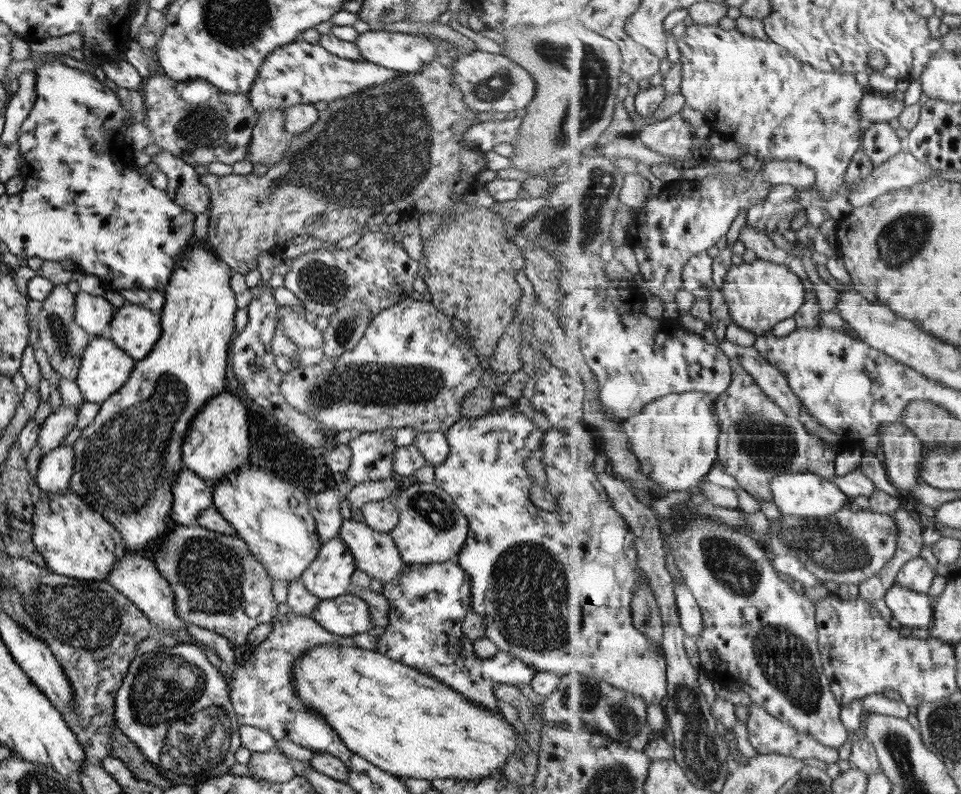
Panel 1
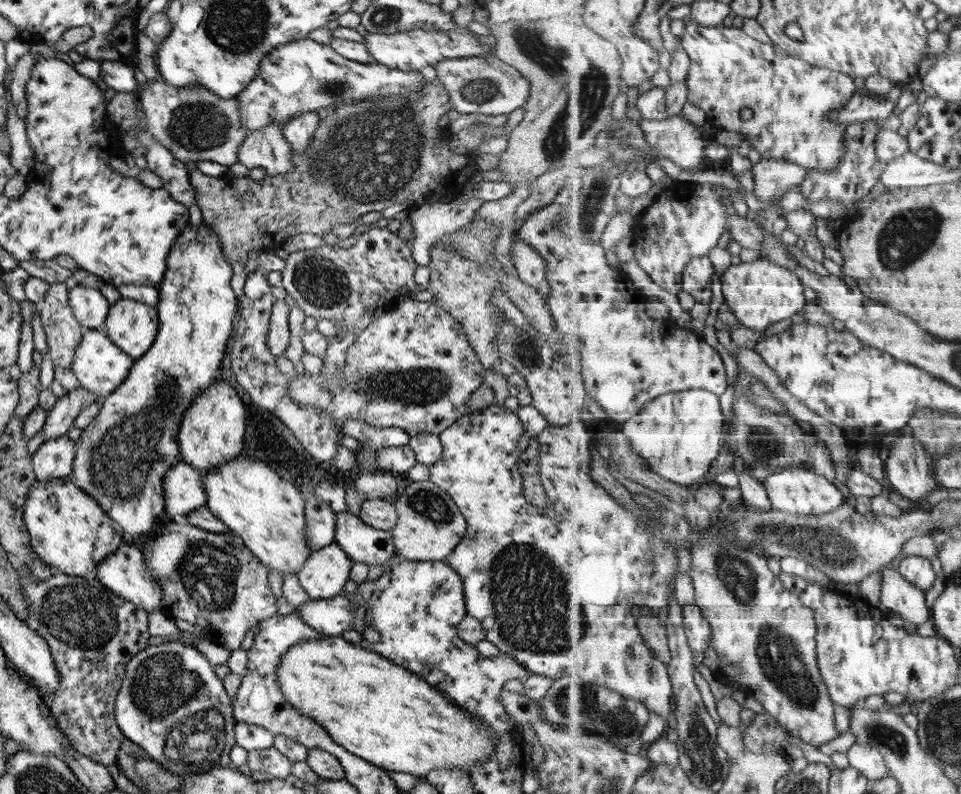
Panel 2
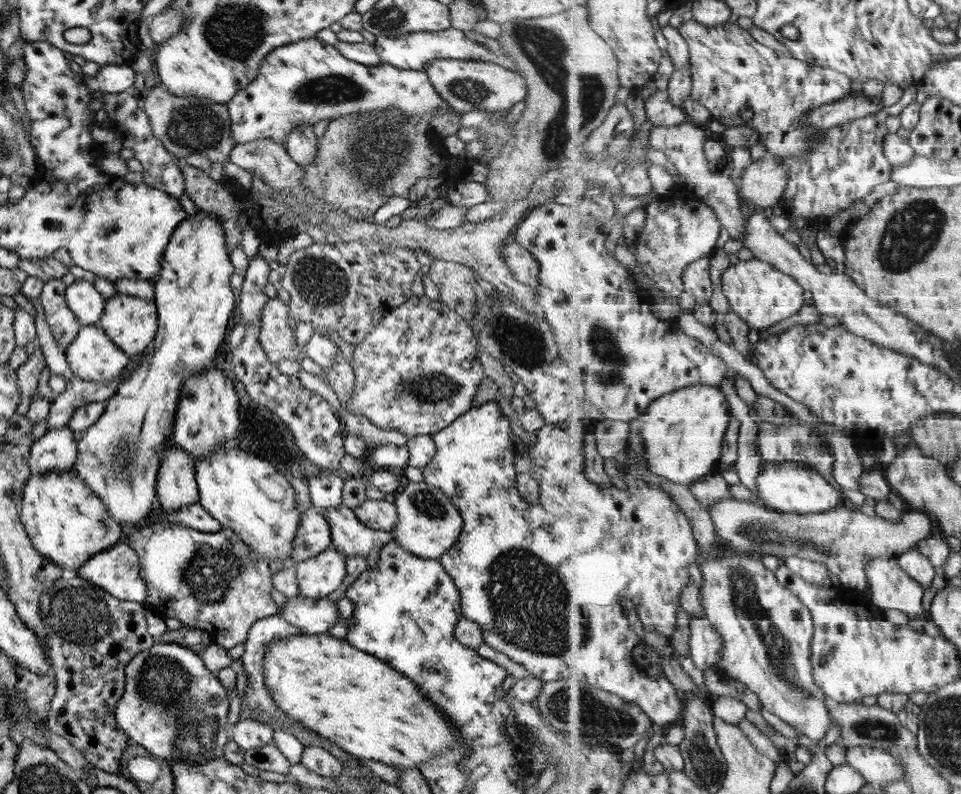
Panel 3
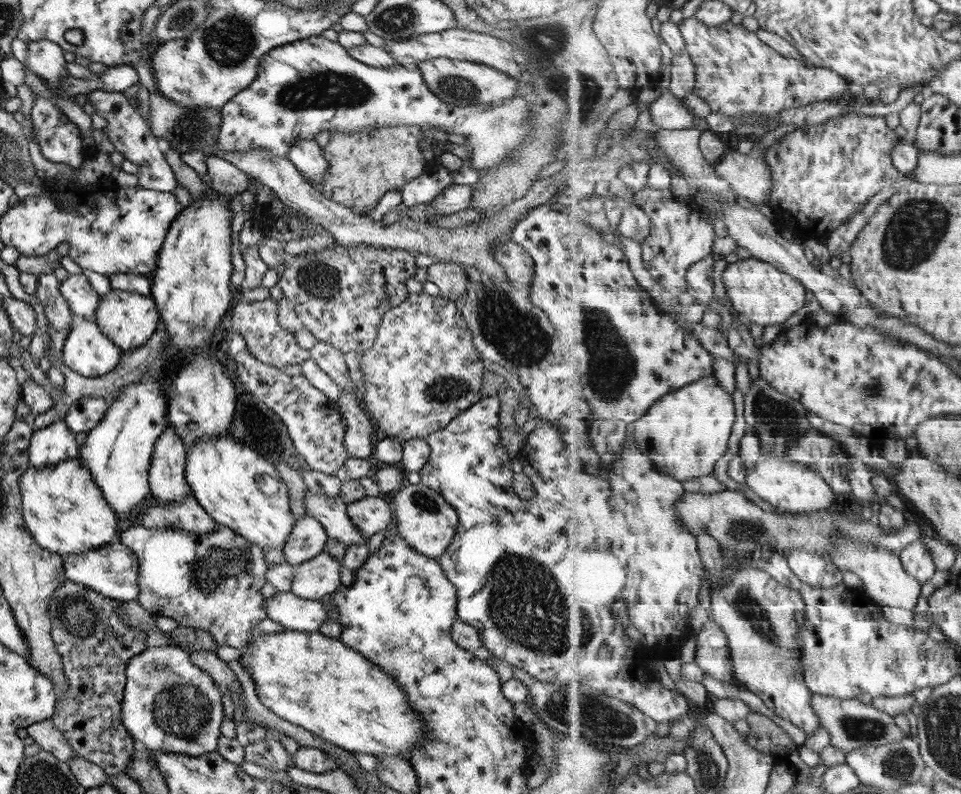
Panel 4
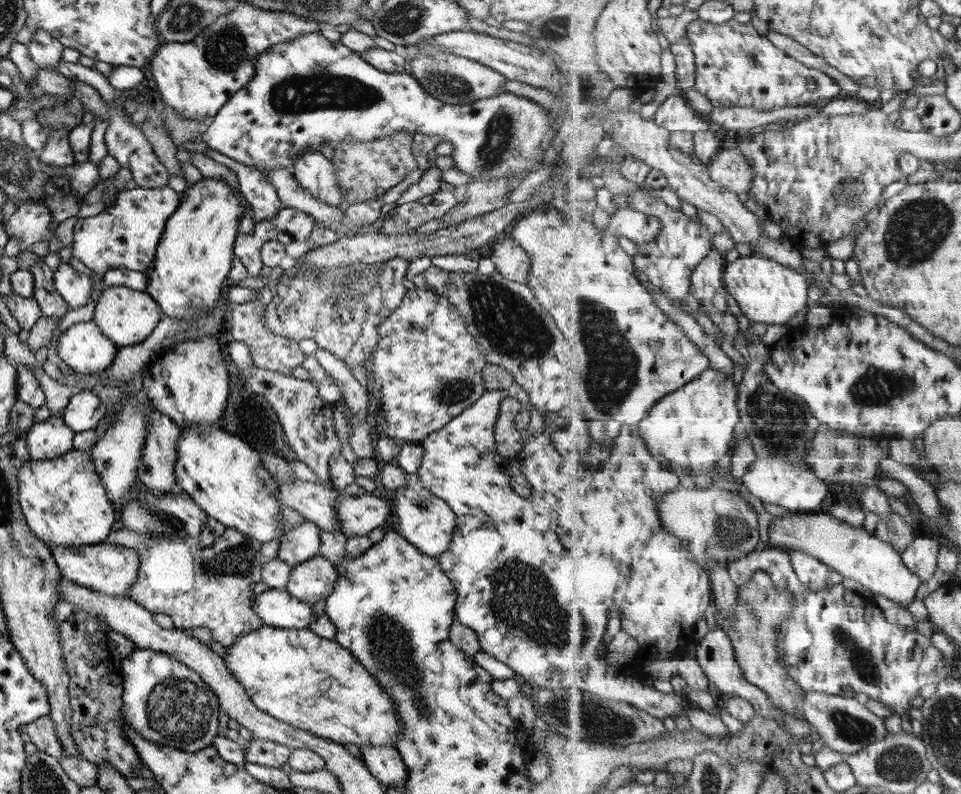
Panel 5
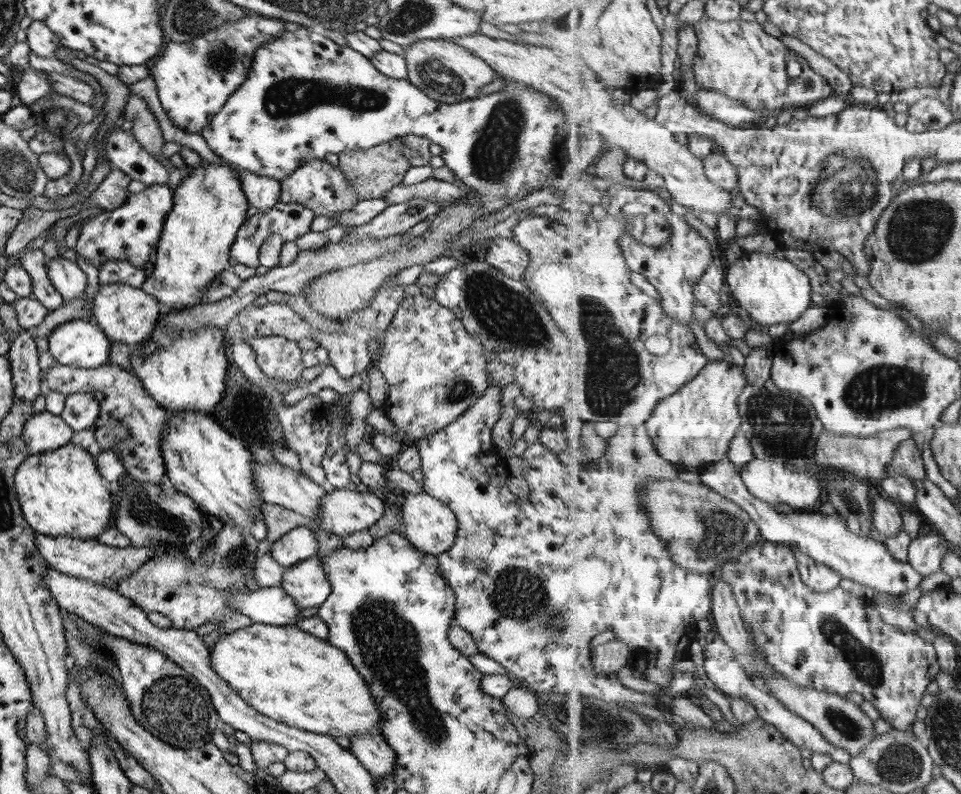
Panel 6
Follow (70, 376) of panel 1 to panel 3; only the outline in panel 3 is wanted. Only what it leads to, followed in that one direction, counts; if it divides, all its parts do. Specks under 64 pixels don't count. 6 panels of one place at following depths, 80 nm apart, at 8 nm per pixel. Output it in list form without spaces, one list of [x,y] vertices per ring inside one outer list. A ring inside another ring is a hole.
[[[52,278],[42,281],[39,304],[43,312],[43,320],[49,326],[51,336],[57,348],[64,354],[80,327],[76,318],[66,306],[64,298],[65,284],[60,279]]]

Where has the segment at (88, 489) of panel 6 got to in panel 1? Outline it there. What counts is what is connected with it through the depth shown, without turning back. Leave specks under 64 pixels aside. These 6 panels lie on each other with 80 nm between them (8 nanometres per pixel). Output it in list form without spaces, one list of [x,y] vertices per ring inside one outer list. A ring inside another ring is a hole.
[[[67,489],[62,493],[54,493],[47,491],[39,491],[39,498],[32,502],[32,517],[31,521],[31,540],[37,554],[40,554],[45,561],[45,567],[54,574],[59,576],[63,576],[65,578],[75,578],[77,580],[85,581],[85,582],[95,582],[95,581],[106,581],[107,574],[111,572],[111,567],[114,565],[114,562],[127,550],[126,544],[122,541],[122,538],[119,536],[119,533],[109,522],[107,522],[96,510],[93,510],[93,507],[86,505],[84,500],[81,500],[81,497],[78,497],[71,489]]]

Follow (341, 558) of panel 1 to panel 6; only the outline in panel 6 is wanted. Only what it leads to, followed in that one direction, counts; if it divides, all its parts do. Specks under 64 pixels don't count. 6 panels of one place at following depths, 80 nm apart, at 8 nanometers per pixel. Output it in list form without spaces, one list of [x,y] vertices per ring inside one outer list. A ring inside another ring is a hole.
[[[316,555],[285,568],[280,583],[280,588],[293,599],[298,608],[319,606],[331,592]]]

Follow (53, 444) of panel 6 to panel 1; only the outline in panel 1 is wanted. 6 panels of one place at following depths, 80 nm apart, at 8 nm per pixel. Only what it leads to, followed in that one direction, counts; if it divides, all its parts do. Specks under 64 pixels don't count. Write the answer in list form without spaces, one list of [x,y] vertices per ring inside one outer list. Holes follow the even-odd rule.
[[[59,444],[55,448],[41,454],[36,474],[35,484],[41,491],[62,493],[68,488],[72,473],[74,454],[67,444]]]

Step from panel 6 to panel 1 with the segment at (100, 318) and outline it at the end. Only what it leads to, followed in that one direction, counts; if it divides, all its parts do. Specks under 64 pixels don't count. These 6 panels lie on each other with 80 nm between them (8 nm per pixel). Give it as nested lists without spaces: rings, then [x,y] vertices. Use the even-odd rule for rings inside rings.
[[[124,302],[111,316],[106,337],[133,361],[143,360],[161,336],[159,313]]]

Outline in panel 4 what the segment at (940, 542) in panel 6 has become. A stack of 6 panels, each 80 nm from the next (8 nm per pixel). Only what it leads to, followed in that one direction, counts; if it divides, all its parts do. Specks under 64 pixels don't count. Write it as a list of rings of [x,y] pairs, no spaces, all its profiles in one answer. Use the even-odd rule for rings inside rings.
[[[923,538],[908,544],[899,555],[905,570],[922,583],[935,576],[936,560]]]

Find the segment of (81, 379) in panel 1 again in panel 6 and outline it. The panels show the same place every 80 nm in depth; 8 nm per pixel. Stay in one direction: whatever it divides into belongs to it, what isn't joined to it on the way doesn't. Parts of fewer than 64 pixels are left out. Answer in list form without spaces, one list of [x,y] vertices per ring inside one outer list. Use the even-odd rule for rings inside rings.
[[[82,319],[63,322],[47,337],[47,351],[58,364],[99,368],[108,361],[110,342],[96,324]]]

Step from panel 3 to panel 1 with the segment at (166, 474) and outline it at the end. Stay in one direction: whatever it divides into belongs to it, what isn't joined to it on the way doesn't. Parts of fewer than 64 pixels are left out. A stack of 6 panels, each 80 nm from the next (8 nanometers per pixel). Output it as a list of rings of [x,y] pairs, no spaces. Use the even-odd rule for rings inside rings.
[[[181,468],[170,484],[170,518],[177,525],[193,527],[197,515],[212,506],[211,489],[192,470]]]

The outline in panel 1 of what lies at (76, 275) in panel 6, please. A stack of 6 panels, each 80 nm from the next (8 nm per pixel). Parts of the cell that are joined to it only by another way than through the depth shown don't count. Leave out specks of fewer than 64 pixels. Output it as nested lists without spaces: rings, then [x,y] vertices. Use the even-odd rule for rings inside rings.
[[[83,291],[74,295],[74,320],[87,332],[89,338],[106,336],[115,308],[102,296],[92,296]]]

